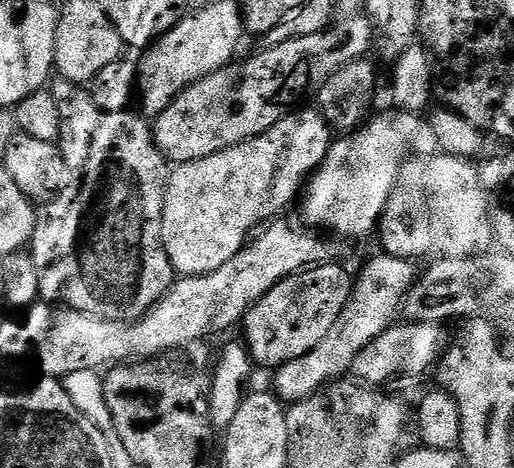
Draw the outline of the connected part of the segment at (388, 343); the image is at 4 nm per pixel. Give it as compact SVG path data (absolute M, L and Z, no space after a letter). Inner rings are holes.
M431 321L396 324L370 343L357 357L355 373L370 387L381 387L402 375L425 375L433 364L438 364L445 345L445 333L440 324Z

